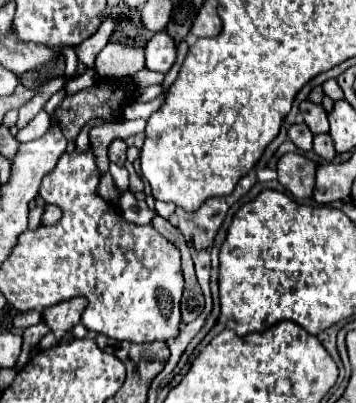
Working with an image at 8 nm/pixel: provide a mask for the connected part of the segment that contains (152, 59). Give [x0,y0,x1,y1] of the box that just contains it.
[146,32,176,74]

